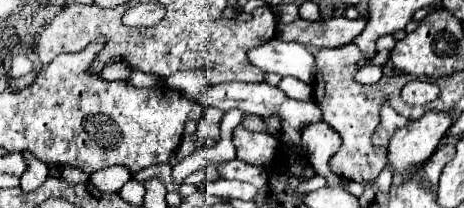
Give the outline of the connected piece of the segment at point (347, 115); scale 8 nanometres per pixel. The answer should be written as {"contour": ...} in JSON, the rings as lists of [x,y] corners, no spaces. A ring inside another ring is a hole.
{"contour":[[[351,42],[341,48],[333,50],[319,50],[317,52],[317,78],[313,84],[313,98],[317,106],[323,112],[323,122],[329,124],[343,140],[339,152],[335,152],[329,160],[329,168],[333,174],[351,180],[351,182],[371,182],[375,180],[381,170],[387,164],[387,148],[373,146],[371,138],[375,134],[375,128],[379,124],[379,102],[385,96],[389,104],[405,118],[417,120],[421,118],[427,110],[423,106],[409,106],[401,102],[401,88],[413,80],[415,76],[411,74],[395,74],[395,76],[383,76],[377,84],[365,86],[355,82],[355,72],[359,70],[359,62],[369,64],[371,58],[361,54],[361,50]]]}

